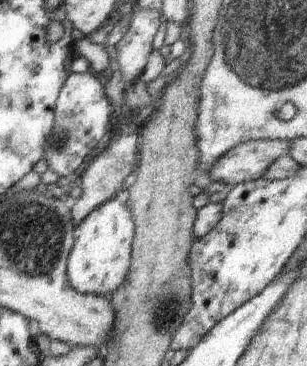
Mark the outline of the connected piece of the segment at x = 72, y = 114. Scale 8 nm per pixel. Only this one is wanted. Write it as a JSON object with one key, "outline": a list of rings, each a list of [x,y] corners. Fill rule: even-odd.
{"outline":[[[71,73],[65,79],[54,108],[54,125],[43,158],[49,170],[63,178],[69,174],[79,173],[93,156],[97,142],[108,131],[113,118],[113,104],[105,94],[105,87],[93,73]]]}

